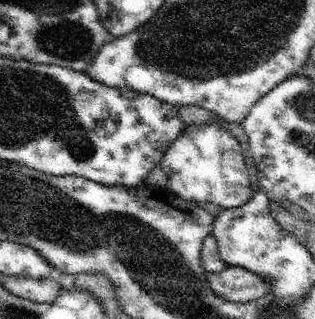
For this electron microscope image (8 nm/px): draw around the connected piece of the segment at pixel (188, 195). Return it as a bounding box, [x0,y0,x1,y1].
[161,123,254,210]

